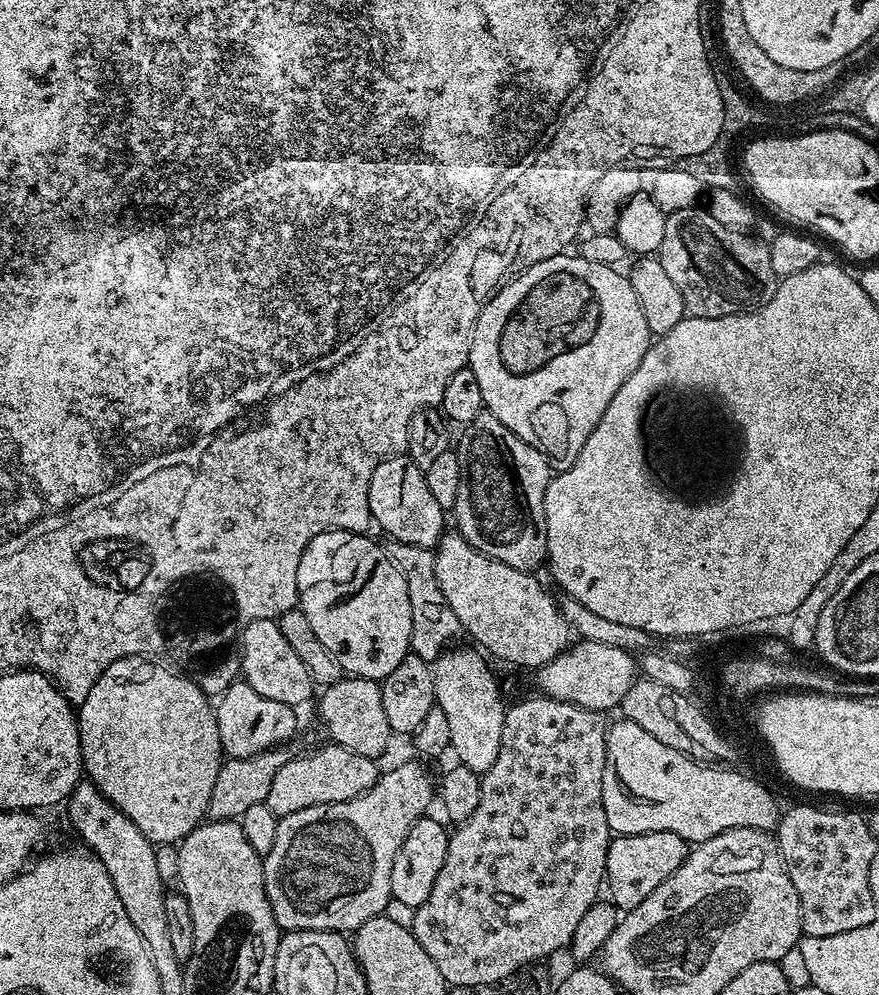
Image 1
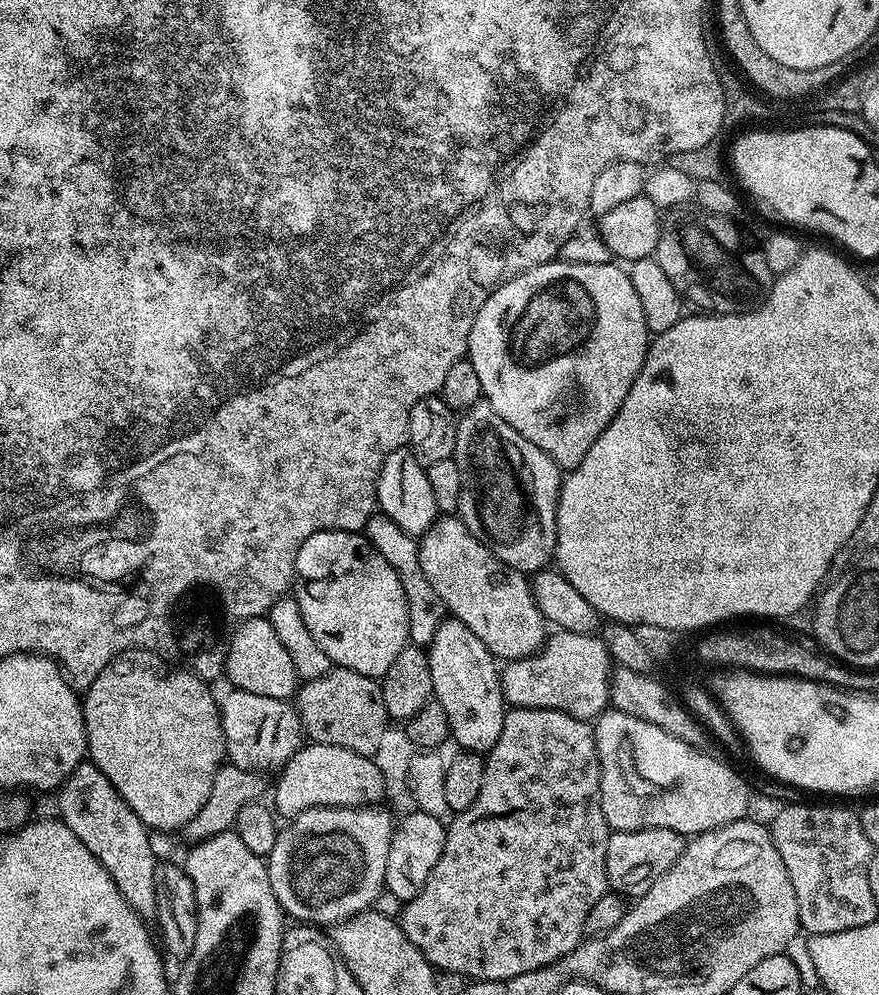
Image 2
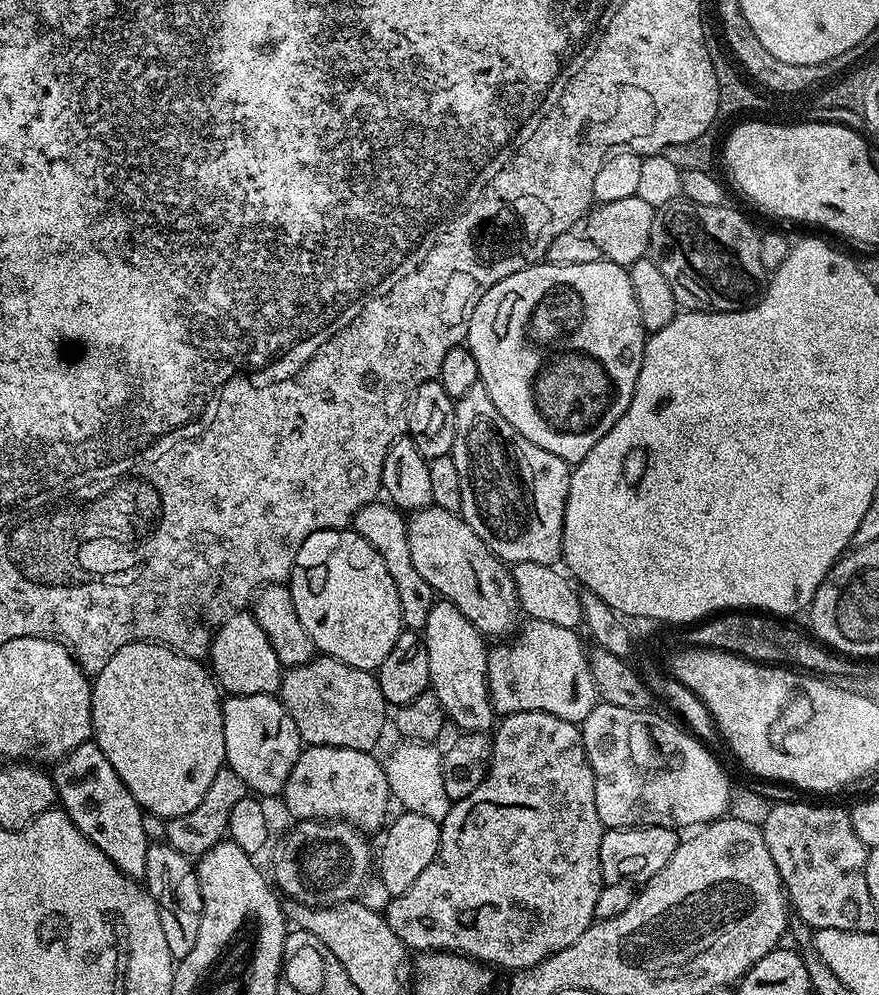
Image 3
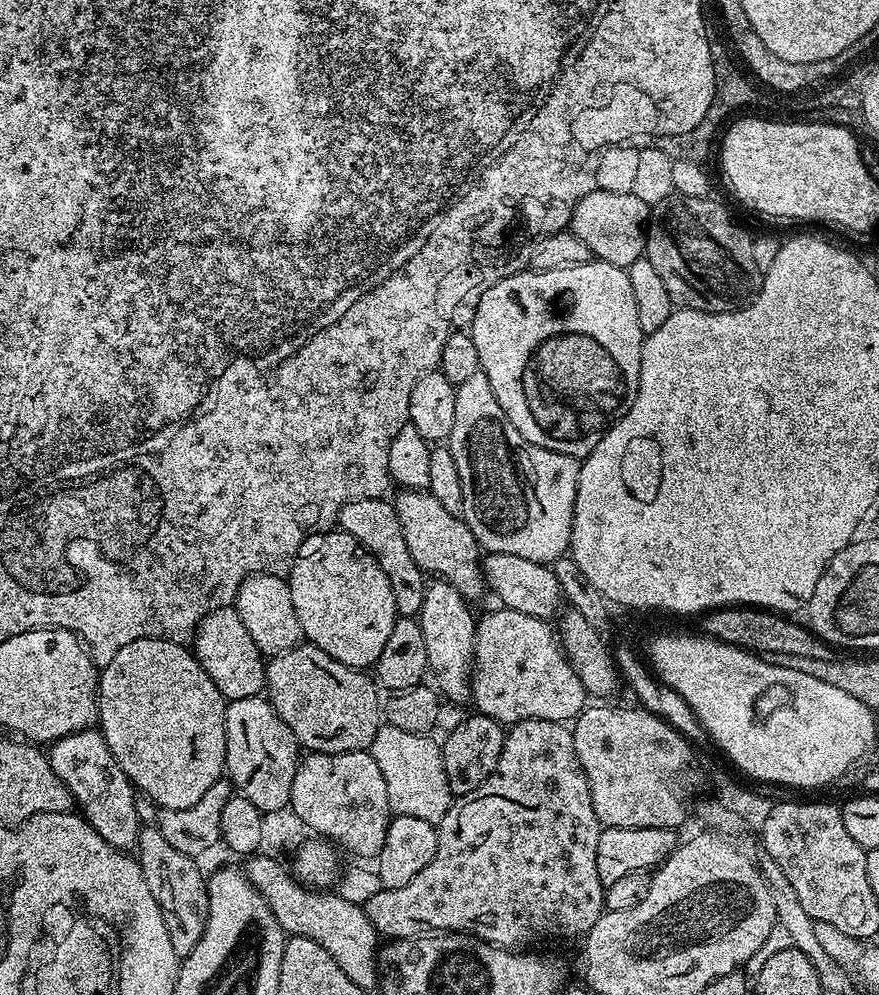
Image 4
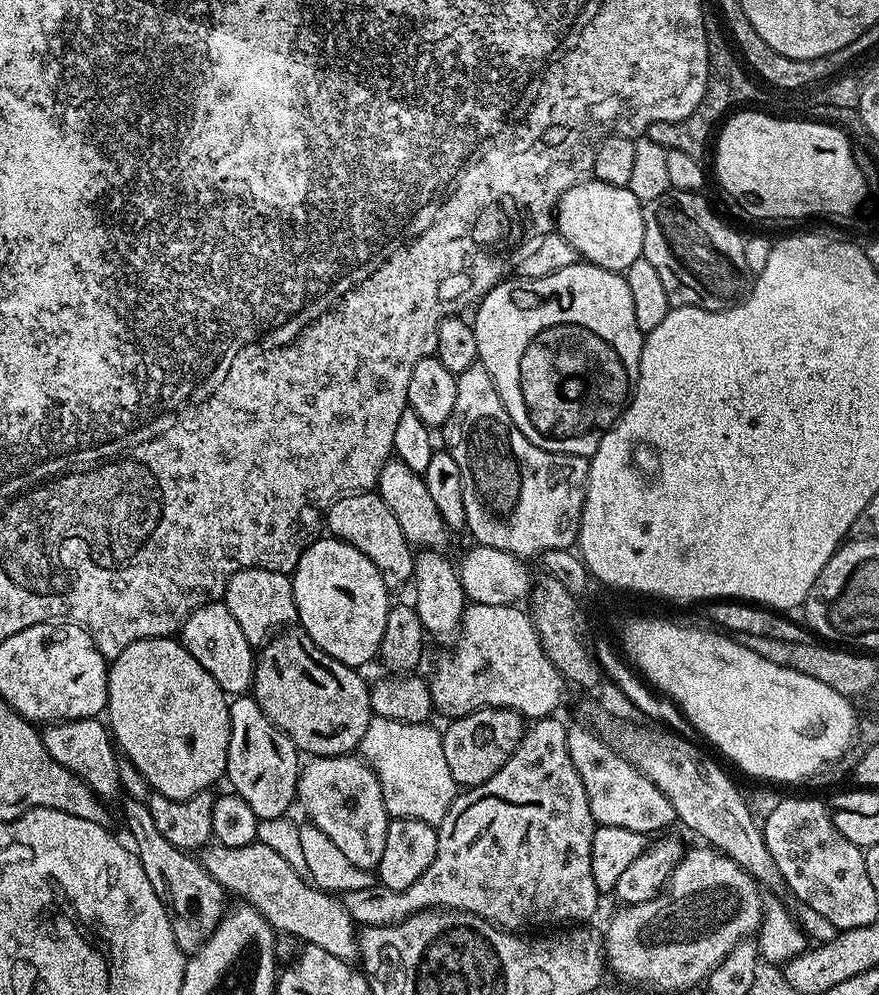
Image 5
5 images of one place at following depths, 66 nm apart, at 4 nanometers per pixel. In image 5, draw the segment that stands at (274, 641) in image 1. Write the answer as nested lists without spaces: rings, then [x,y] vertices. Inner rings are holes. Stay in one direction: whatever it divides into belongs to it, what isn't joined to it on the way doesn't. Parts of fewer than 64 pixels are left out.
[[[222,602],[204,604],[191,612],[179,630],[178,639],[184,649],[198,658],[202,670],[206,670],[206,674],[210,674],[210,678],[214,678],[214,682],[218,682],[229,697],[243,696],[251,689],[257,653],[252,644],[246,642],[246,634],[242,634],[234,614],[230,614]]]

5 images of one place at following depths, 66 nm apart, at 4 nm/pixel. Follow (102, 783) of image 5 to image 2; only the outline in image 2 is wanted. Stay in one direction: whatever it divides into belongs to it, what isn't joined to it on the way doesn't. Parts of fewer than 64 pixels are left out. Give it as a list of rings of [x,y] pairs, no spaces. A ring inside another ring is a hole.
[[[85,762],[75,768],[58,789],[60,795],[59,819],[63,820],[74,834],[102,862],[110,878],[118,886],[122,898],[146,922],[157,919],[156,915],[156,860],[150,850],[149,829],[130,810],[128,803],[114,790],[110,778],[91,762]]]

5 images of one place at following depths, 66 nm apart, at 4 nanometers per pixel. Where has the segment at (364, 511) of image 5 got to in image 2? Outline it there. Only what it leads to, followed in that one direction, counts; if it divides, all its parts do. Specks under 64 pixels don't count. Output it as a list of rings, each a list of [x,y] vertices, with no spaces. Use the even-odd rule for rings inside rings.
[[[373,514],[368,519],[368,525],[364,528],[363,535],[368,543],[376,547],[378,554],[382,554],[382,558],[386,558],[386,562],[390,562],[390,566],[394,566],[394,570],[400,575],[402,590],[406,594],[409,641],[416,646],[428,646],[434,638],[439,624],[446,617],[446,609],[442,598],[438,598],[434,586],[430,586],[430,581],[426,579],[426,574],[422,572],[419,543],[413,537],[407,536],[402,530],[402,526],[398,526],[383,514]]]

